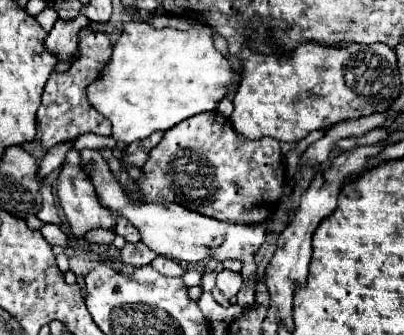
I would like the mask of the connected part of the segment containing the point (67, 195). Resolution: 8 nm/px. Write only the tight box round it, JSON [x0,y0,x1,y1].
[57,148,113,236]

